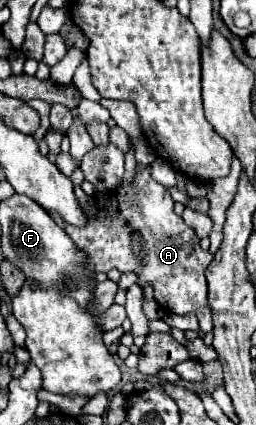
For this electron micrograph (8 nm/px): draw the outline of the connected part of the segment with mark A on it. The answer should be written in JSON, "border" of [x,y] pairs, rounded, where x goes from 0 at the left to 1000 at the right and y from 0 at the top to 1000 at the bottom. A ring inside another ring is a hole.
{"border":[[[535,388],[512,431],[473,426],[473,435],[457,435],[457,445],[402,473],[348,464],[348,478],[371,487],[371,515],[340,511],[324,534],[262,529],[230,501],[191,501],[215,525],[285,562],[293,581],[340,600],[340,628],[379,642],[418,642],[434,633],[527,642],[543,675],[598,675],[621,722],[691,741],[762,736],[785,779],[832,779],[801,661],[801,633],[832,614],[832,600],[785,586],[762,544],[730,534],[699,506],[684,506],[660,445],[590,416],[582,388]],[[527,548],[543,548],[559,562],[559,609],[535,609],[512,586]]]}

